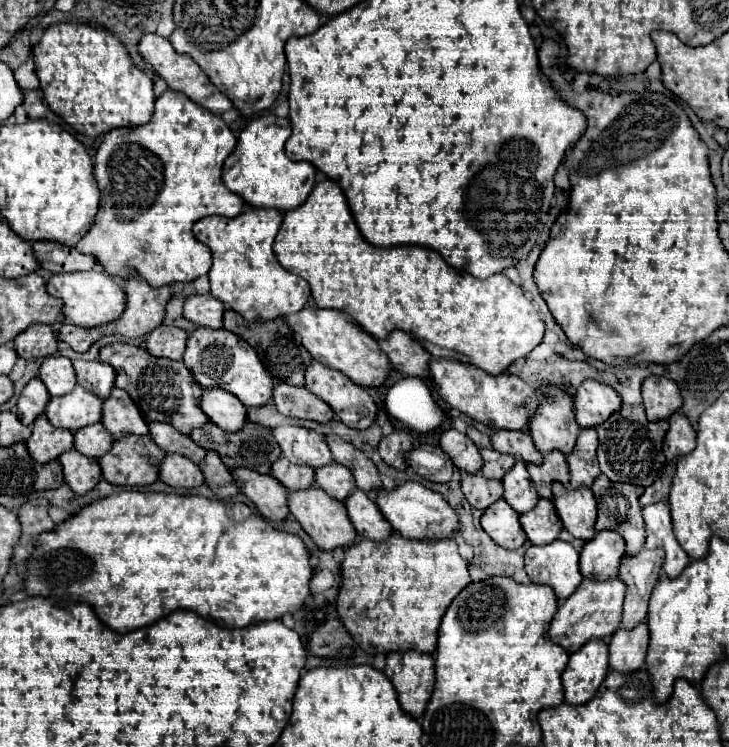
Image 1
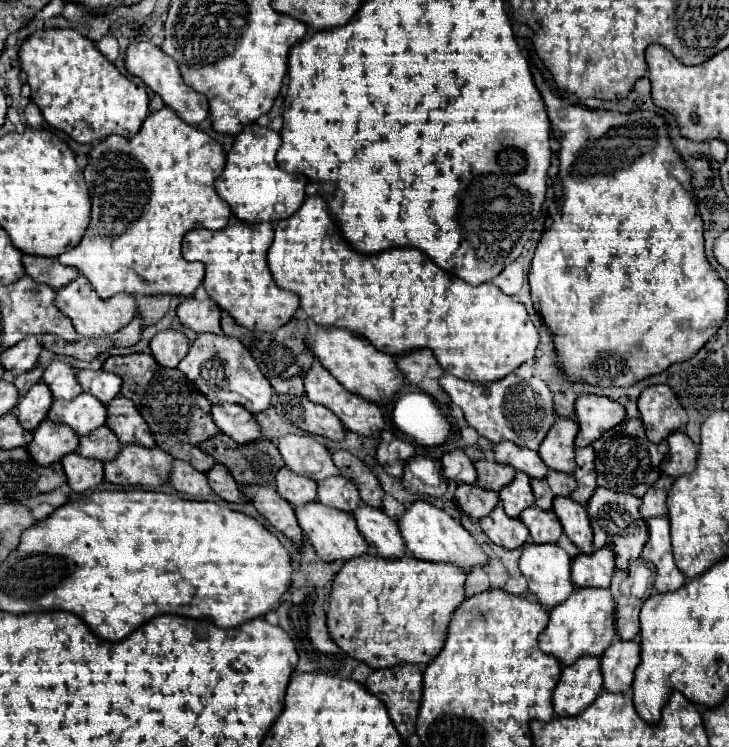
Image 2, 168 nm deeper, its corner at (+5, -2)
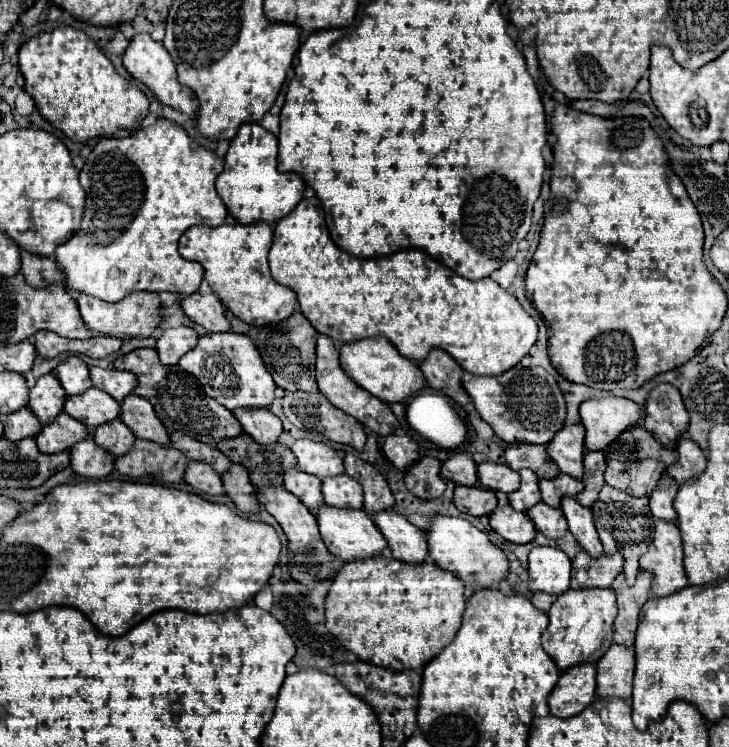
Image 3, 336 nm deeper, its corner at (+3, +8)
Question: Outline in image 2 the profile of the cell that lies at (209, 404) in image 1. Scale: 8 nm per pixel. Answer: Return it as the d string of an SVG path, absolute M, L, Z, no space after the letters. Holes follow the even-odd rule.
M236 403L212 405L210 415L216 427L236 443L250 443L260 437L260 425L256 423L254 415Z

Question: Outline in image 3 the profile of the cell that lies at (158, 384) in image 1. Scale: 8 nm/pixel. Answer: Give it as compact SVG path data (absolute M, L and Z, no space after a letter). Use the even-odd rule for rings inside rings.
M136 349L124 357L118 357L112 367L120 371L130 371L138 377L138 387L134 389L134 393L152 403L154 411L170 433L186 433L188 437L194 437L196 441L202 441L206 445L216 445L226 437L238 437L244 433L238 419L226 407L204 395L196 377L182 371L178 365L162 365L154 349Z

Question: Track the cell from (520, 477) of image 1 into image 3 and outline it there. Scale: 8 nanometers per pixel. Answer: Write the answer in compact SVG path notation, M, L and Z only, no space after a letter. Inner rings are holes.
M522 469L520 471L522 475L522 485L518 491L510 493L508 499L510 499L510 505L518 511L528 511L530 507L534 507L536 503L540 503L540 489L538 489L538 477L534 471L530 469Z

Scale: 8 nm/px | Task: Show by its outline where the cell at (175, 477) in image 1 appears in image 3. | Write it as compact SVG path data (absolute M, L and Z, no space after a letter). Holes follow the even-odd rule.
M190 461L188 469L186 469L186 475L184 475L184 481L200 493L224 495L222 477L218 473L214 473L214 469L210 469L210 465L206 465L206 463Z

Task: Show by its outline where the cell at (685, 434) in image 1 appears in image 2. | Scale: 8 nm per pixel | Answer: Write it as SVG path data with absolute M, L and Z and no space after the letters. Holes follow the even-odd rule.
M672 431L668 435L668 445L670 445L670 451L668 451L664 463L660 465L662 473L666 473L670 477L680 477L684 473L690 473L696 465L696 457L698 457L698 449L690 441L690 437L684 431Z

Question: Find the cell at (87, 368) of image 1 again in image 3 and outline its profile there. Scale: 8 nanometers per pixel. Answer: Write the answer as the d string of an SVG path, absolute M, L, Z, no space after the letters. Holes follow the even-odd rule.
M90 367L90 379L92 379L94 387L106 391L116 401L122 401L124 397L128 397L134 391L134 387L138 385L138 379L134 377L134 373L116 371L116 369Z

